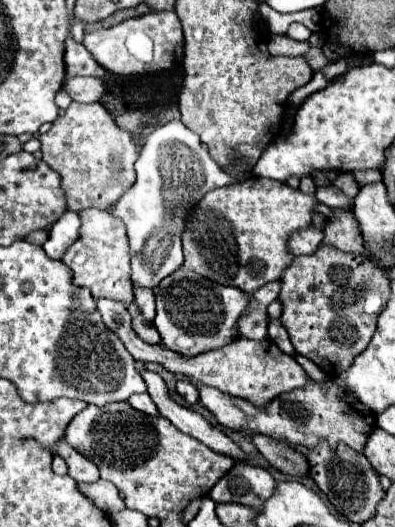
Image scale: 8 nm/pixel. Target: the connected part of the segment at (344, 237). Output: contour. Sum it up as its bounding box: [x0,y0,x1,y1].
[322,209,364,253]

